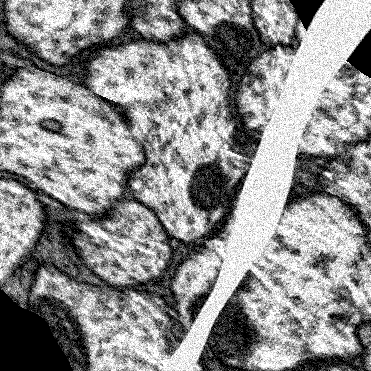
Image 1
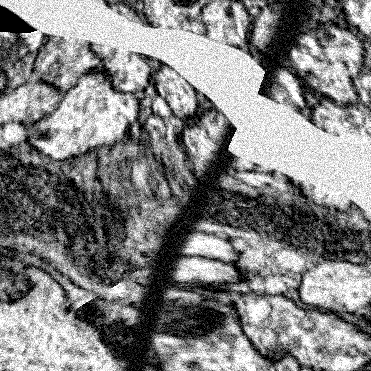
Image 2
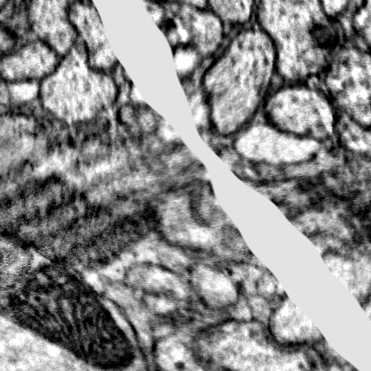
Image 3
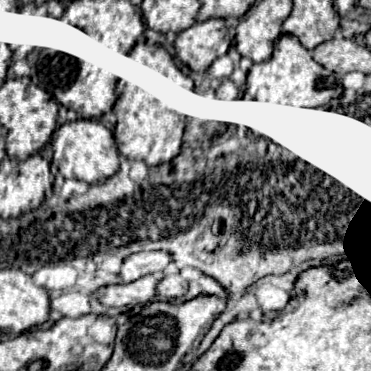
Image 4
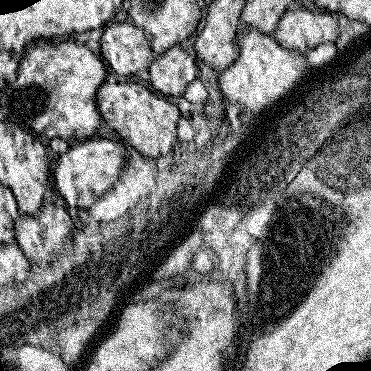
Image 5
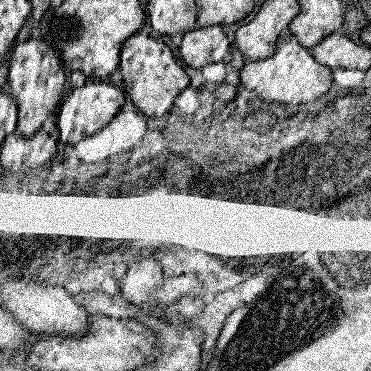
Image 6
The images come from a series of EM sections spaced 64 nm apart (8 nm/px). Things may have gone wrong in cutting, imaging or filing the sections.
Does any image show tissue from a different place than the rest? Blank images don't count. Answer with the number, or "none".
1

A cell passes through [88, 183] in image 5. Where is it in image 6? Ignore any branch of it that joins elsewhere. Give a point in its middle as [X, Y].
[86, 111]

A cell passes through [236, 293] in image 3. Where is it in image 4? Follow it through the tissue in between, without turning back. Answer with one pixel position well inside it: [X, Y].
[141, 263]

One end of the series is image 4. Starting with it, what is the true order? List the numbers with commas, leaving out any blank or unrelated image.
4, 2, 5, 6, 3

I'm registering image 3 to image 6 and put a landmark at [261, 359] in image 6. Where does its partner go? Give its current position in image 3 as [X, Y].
[91, 350]

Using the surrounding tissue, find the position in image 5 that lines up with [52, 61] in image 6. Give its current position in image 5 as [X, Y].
[23, 137]

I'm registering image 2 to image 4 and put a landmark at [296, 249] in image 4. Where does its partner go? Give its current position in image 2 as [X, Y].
[58, 261]

